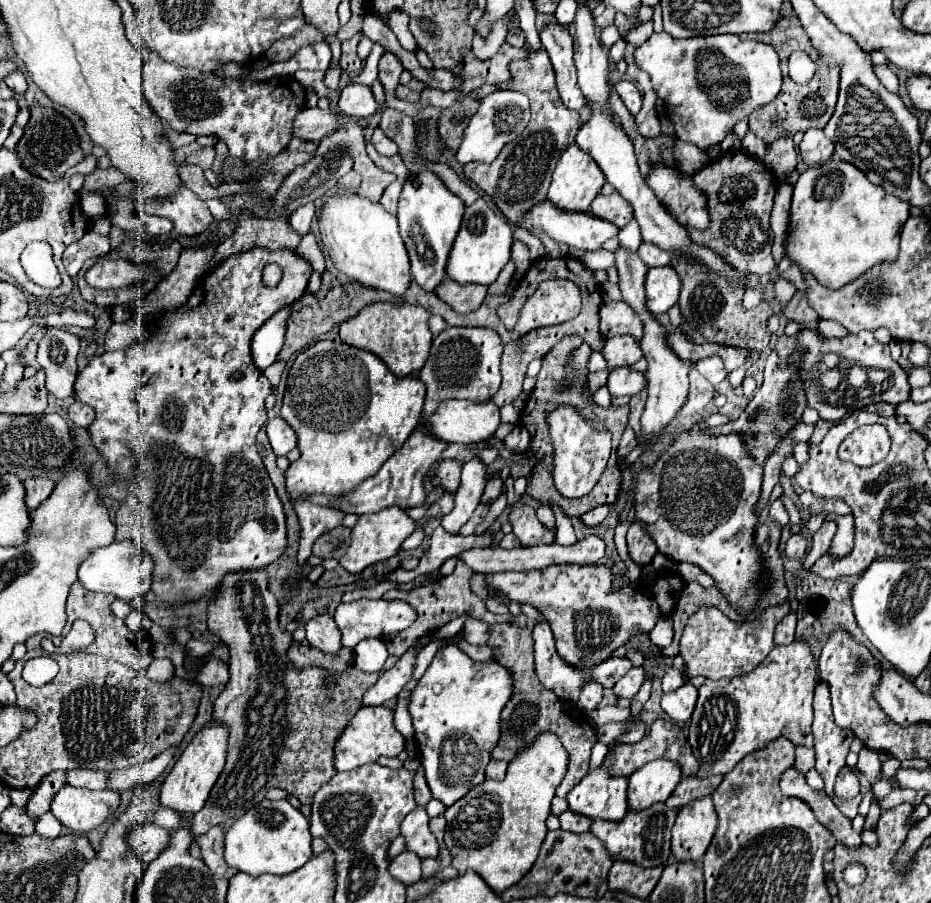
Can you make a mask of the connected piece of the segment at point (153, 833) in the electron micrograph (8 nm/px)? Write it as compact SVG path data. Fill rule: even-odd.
M144 823L144 825L134 825L130 829L130 833L126 833L126 845L132 853L136 853L136 857L148 865L150 861L154 861L160 851L166 847L168 843L168 831L162 827L154 827L152 823Z

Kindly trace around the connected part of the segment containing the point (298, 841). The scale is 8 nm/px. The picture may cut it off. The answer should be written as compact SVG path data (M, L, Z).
M264 799L260 805L252 807L246 815L234 821L226 831L224 859L230 867L236 867L248 875L286 875L290 871L296 871L296 867L302 867L312 857L310 841L310 823L298 809L294 809L286 799Z

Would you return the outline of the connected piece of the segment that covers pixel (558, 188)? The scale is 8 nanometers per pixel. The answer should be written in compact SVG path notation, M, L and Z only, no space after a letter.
M570 145L556 163L552 185L548 189L548 199L564 211L588 211L590 203L600 193L604 183L606 177L602 175L602 169L594 163L594 159L590 159L590 155L586 155L586 151L582 151L578 145Z

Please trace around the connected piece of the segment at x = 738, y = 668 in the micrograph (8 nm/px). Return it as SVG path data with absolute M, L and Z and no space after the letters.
M784 601L780 605L764 609L764 613L756 615L754 621L732 621L716 607L698 609L688 619L684 635L680 639L680 653L688 665L688 675L722 679L722 677L738 677L738 675L750 673L772 651L774 627L788 611L790 611L790 603Z

